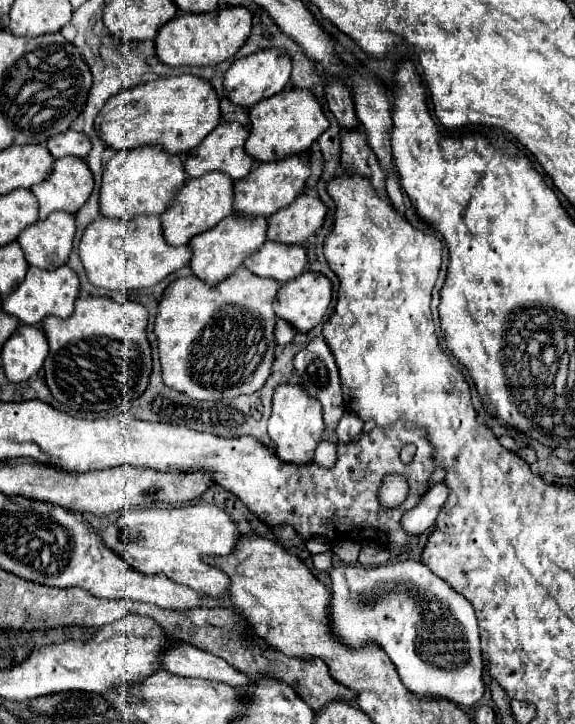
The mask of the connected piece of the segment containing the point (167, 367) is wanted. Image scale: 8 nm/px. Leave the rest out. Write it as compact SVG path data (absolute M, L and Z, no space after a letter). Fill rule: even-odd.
M239 267L231 277L227 277L219 285L207 285L195 275L175 279L165 289L155 317L155 335L165 385L193 399L227 399L259 391L267 381L267 377L271 375L271 363L275 359L273 301L277 291L279 291L277 281L261 279L245 267Z

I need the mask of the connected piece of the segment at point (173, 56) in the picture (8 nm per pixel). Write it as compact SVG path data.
M225 7L221 11L203 15L179 13L169 23L165 23L157 33L155 53L159 61L169 67L217 65L233 57L243 47L243 43L249 37L249 31L251 31L251 13L245 7Z

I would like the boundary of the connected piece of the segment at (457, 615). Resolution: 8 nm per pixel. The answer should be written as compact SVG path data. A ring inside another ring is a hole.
M419 561L383 567L333 567L329 627L349 649L377 643L397 667L403 685L419 699L447 699L473 707L485 693L473 605Z

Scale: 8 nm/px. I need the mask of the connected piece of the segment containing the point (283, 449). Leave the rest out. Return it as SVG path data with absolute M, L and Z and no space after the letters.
M283 383L275 387L273 413L269 417L269 435L273 439L275 453L283 461L297 463L297 465L313 461L313 453L323 437L323 429L325 429L325 423L323 423L321 403L315 397L311 397L301 383L295 383L295 385Z

